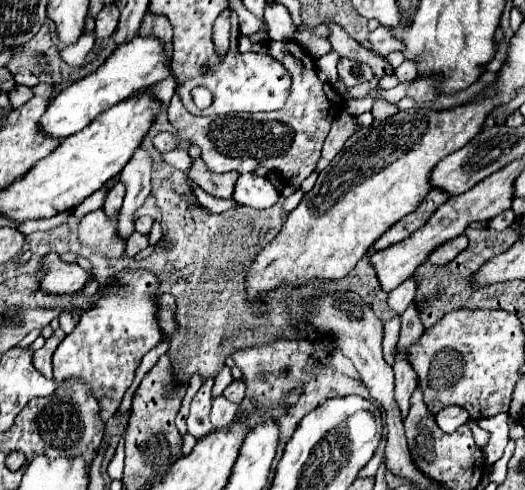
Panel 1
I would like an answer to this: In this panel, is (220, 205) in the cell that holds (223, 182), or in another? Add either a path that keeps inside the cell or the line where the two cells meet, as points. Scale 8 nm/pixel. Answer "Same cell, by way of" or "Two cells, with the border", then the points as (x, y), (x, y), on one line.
Two cells, with the border (187, 177), (194, 180), (211, 197), (214, 196), (214, 198), (224, 200), (232, 199)

